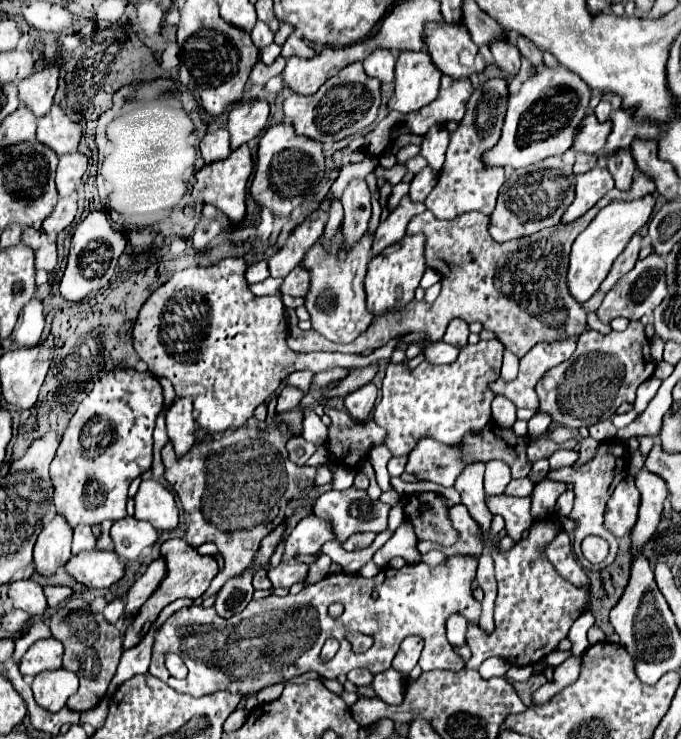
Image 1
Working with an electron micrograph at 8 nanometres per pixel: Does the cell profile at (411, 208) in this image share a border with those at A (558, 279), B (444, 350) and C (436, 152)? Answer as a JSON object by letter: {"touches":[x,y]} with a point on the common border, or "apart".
{"A":{"touches":[411,219]},"B":"apart","C":"apart"}

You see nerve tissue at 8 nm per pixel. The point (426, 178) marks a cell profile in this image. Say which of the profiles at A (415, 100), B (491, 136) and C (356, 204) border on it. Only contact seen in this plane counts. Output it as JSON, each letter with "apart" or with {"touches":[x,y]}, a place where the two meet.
{"A":"apart","B":{"touches":[432,188]},"C":"apart"}

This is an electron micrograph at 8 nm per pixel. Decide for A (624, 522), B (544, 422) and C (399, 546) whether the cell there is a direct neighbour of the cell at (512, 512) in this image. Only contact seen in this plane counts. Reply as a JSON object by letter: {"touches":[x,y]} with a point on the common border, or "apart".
{"A":"apart","B":"apart","C":"apart"}

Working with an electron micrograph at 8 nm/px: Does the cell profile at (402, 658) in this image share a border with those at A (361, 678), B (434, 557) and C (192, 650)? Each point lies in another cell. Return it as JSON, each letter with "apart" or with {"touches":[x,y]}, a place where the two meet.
{"A":"apart","B":"apart","C":{"touches":[399,647]}}

